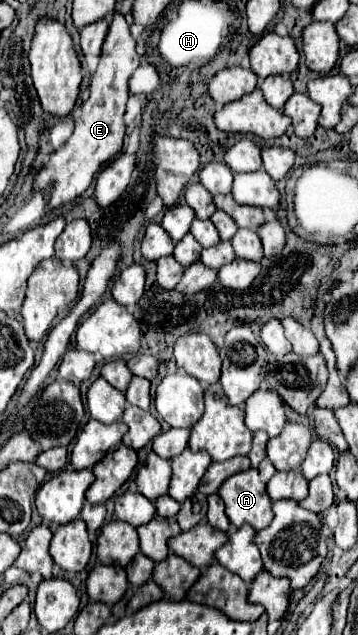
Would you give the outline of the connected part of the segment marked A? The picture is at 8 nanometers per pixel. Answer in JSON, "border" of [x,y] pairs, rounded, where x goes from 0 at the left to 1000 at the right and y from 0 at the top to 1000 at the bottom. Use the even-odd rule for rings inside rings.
{"border":[[[735,723],[718,739],[673,742],[673,745],[645,748],[640,754],[628,754],[628,757],[617,761],[617,767],[612,767],[606,776],[612,776],[612,783],[617,783],[623,792],[628,792],[628,805],[634,805],[634,811],[640,811],[640,820],[645,820],[656,830],[673,830],[673,827],[696,824],[712,836],[729,836],[729,833],[740,833],[740,830],[757,824],[757,817],[763,817],[757,795],[763,795],[763,792],[757,792],[740,767],[746,767],[746,757],[763,751],[763,745],[768,745],[763,729],[757,729],[751,723]]]}

